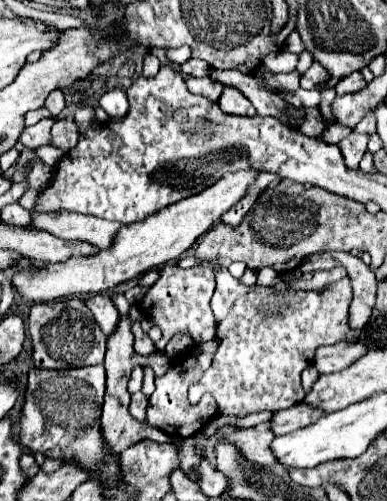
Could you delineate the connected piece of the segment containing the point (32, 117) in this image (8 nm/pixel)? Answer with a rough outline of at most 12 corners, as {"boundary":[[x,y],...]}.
{"boundary":[[46,108],[27,112],[26,126],[32,126],[46,117],[57,119]]}

